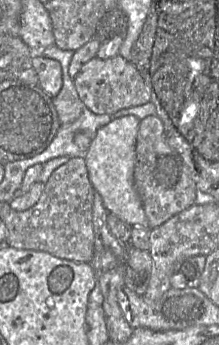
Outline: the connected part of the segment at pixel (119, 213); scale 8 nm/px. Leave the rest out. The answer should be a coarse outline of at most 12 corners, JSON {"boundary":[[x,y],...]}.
{"boundary":[[115,118],[85,153],[108,214],[149,228],[134,185],[140,120]]}

